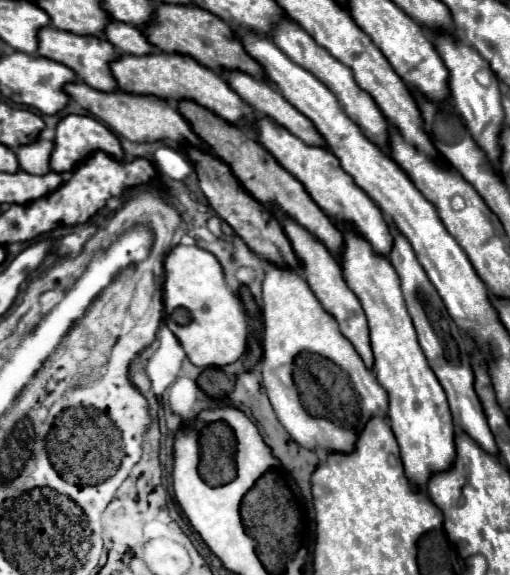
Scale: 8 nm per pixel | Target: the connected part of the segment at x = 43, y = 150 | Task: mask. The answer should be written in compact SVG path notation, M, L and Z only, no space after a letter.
M36 140L20 146L16 150L20 168L28 174L46 174L50 170L50 148L54 148L54 144L48 140Z

